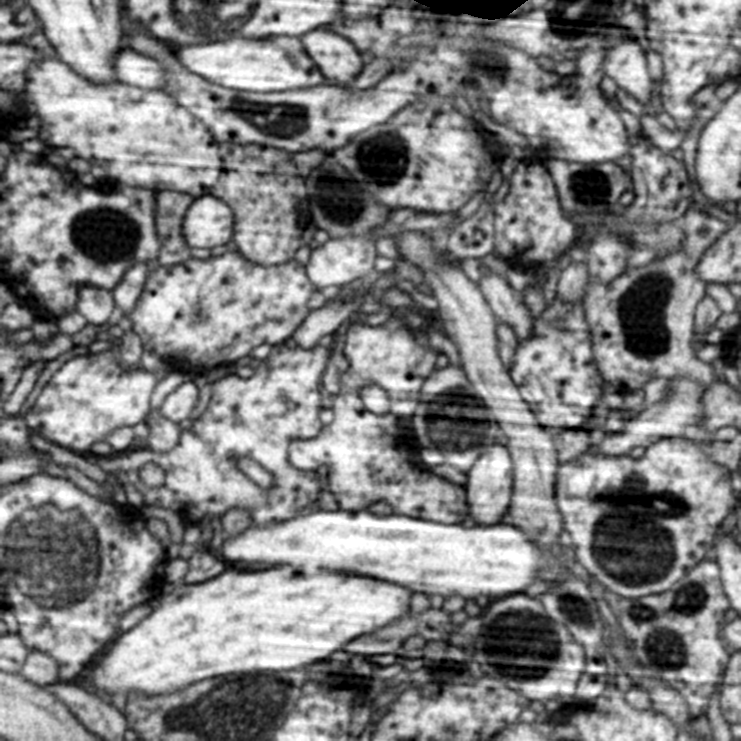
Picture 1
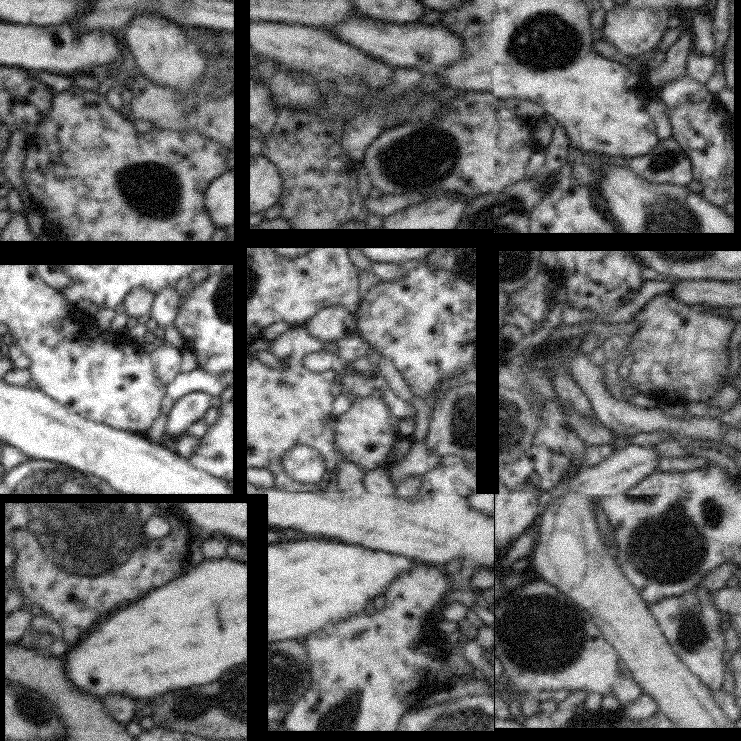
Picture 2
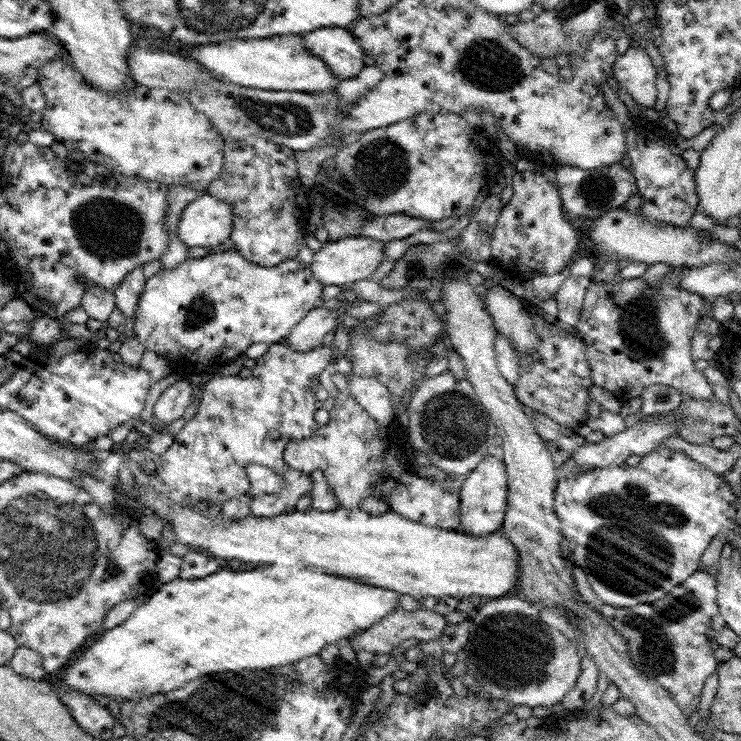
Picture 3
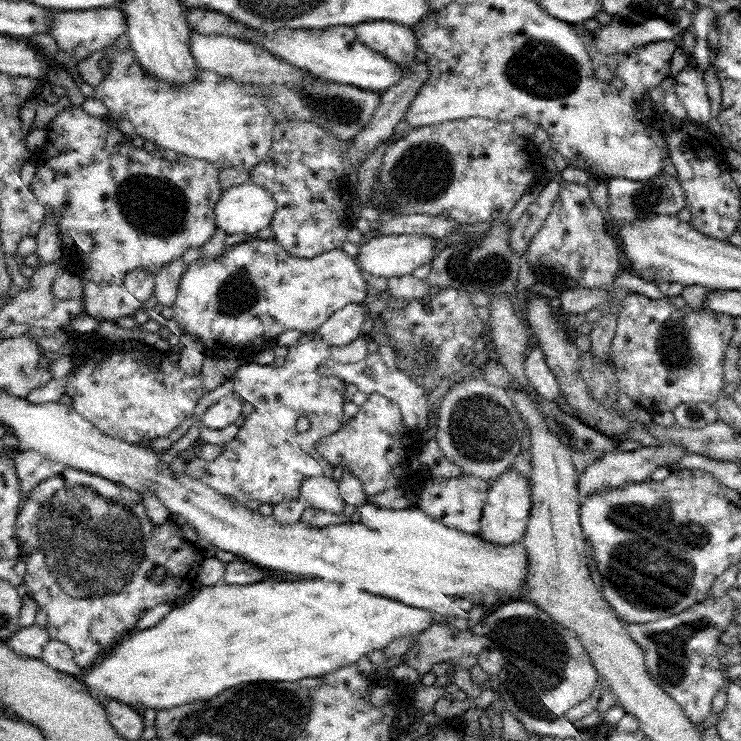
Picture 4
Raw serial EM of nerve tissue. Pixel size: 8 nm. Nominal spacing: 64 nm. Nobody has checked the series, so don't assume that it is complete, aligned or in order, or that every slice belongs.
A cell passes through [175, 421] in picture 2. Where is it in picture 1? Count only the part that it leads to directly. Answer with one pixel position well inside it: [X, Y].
[177, 408]

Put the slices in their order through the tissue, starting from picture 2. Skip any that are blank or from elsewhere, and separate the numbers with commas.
2, 4, 3, 1

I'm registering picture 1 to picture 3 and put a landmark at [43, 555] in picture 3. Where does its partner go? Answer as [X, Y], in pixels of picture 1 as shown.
[49, 561]

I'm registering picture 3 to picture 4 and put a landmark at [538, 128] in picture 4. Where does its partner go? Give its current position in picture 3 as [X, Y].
[488, 122]

